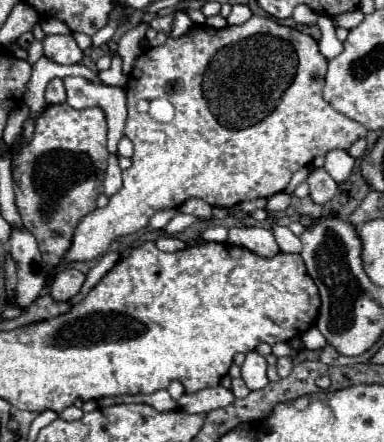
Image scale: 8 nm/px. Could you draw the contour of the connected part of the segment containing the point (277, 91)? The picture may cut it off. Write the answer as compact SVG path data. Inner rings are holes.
M251 16L245 24L221 30L195 24L181 38L169 36L165 44L143 50L133 70L125 86L129 108L125 136L135 146L131 156L133 164L123 170L123 186L109 198L109 204L81 218L71 246L63 256L63 264L99 258L115 238L145 228L157 210L177 208L191 196L219 208L269 198L285 190L291 176L311 164L313 158L325 156L335 148L347 150L357 138L367 134L365 126L333 110L333 106L323 100L327 58L319 52L317 40L297 28L277 24L267 16ZM163 94L175 106L175 118L169 124L155 122L149 114L137 112L139 100L153 100Z

